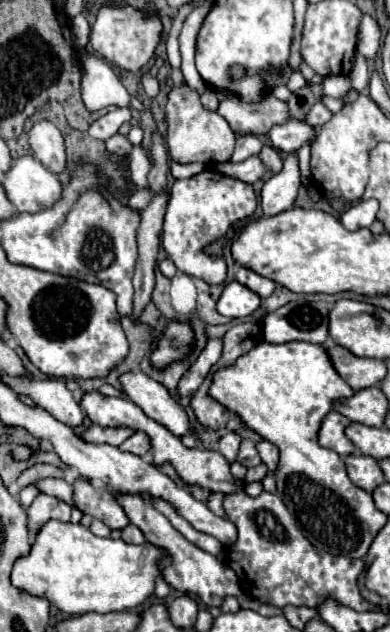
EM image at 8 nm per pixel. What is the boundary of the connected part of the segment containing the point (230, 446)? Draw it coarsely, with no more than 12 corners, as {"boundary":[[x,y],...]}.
{"boundary":[[226,434],[220,440],[220,454],[230,464],[236,460],[238,434]]}

